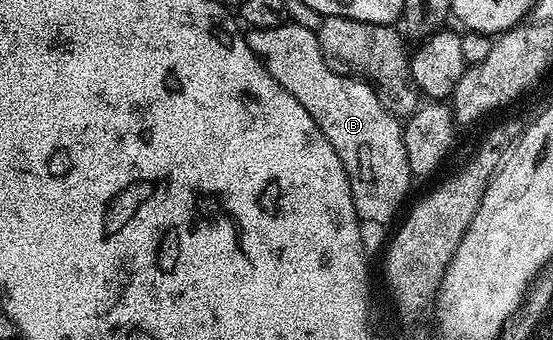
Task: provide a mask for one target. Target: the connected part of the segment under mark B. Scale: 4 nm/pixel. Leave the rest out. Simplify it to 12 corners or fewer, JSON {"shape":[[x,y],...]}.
{"shape":[[249,29],[270,76],[346,168],[356,215],[391,223],[412,182],[401,119],[329,68],[315,30]]}

